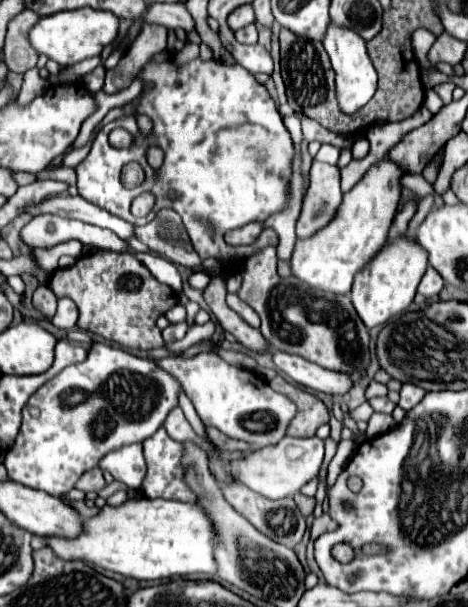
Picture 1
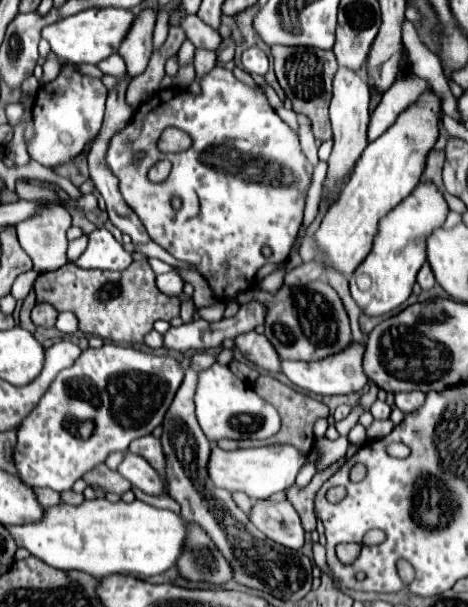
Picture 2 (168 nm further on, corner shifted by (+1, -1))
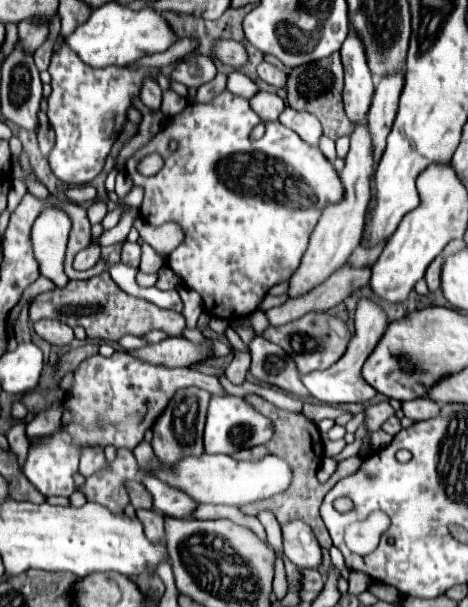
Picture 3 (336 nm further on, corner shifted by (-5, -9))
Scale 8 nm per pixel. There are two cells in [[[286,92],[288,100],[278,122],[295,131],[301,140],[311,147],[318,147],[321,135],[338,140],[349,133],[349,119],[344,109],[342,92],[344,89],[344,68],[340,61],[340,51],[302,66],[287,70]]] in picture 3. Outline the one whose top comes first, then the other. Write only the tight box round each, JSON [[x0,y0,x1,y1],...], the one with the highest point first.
[[287,51,349,140],[278,104,322,146]]

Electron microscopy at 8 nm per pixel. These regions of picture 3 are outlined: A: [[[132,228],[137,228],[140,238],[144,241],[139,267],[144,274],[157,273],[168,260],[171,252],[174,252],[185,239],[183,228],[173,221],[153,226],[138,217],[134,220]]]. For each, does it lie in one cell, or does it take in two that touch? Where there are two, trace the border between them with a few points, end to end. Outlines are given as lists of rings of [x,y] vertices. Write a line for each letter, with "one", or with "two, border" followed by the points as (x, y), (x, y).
A: two, border (144, 243), (148, 243), (164, 262)

